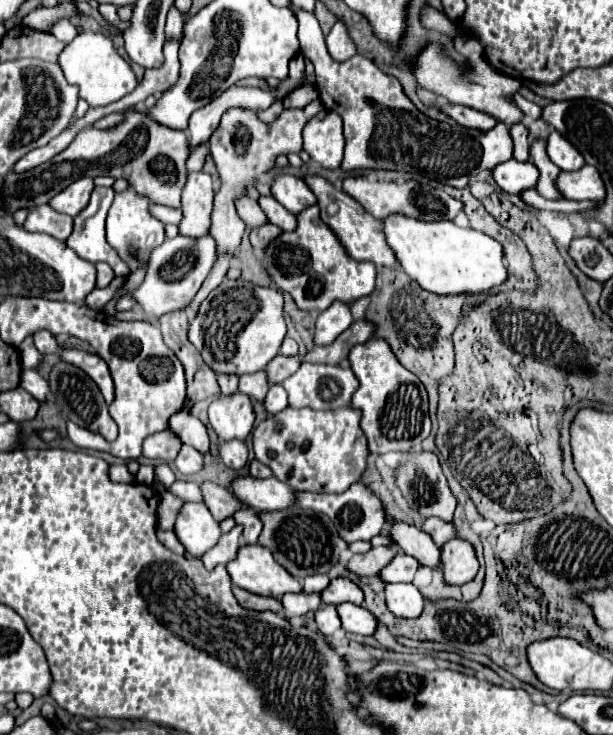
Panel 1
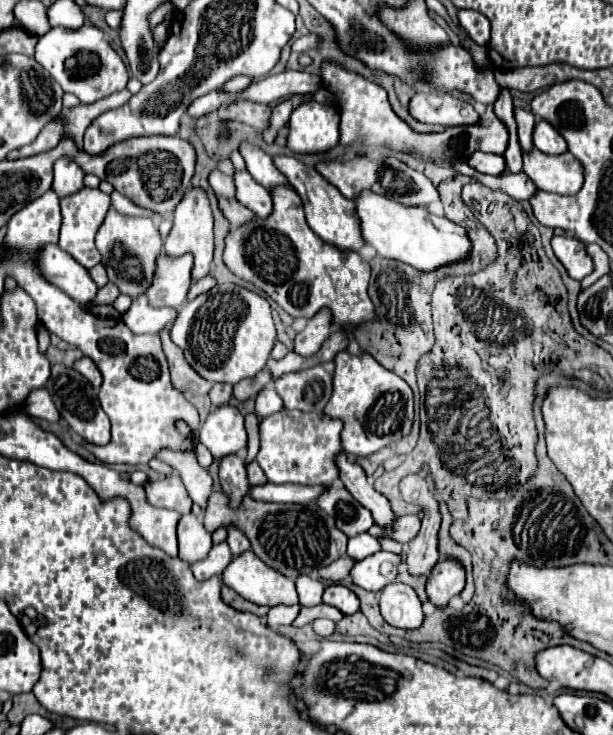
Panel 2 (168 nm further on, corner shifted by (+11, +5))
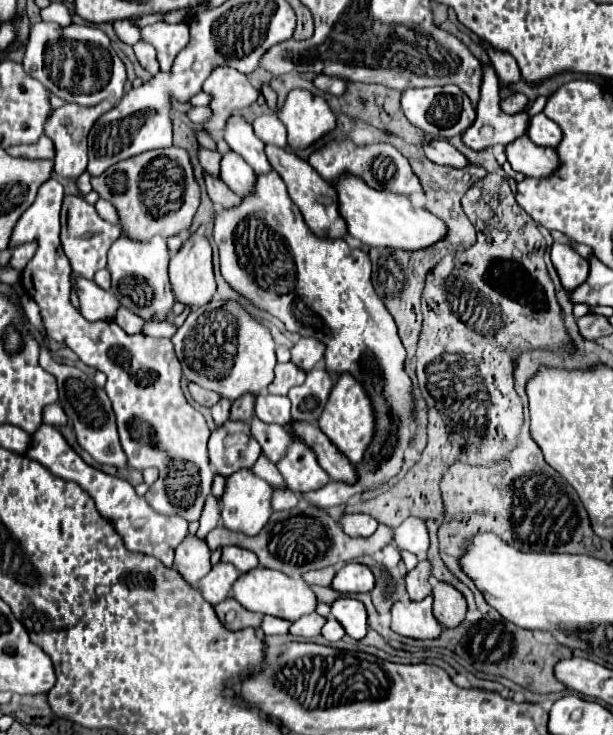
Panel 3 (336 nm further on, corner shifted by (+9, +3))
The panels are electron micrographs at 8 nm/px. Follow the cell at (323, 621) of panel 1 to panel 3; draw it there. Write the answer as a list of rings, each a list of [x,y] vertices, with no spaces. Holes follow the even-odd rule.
[[[327,617],[327,623],[323,625],[321,635],[323,635],[327,641],[339,641],[339,639],[345,635],[345,631],[343,631],[343,627],[341,627],[341,623],[339,623],[337,619]]]

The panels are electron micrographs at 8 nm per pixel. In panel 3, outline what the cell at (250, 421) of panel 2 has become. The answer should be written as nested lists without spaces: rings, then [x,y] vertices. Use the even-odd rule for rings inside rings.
[[[261,453],[261,455],[259,455],[259,459],[257,459],[257,461],[255,461],[255,465],[251,467],[251,471],[253,471],[257,477],[261,477],[261,479],[269,481],[273,487],[285,487],[283,477],[279,475],[279,471],[277,471],[275,463],[271,463],[271,461],[269,461],[269,457],[267,457],[265,453]]]

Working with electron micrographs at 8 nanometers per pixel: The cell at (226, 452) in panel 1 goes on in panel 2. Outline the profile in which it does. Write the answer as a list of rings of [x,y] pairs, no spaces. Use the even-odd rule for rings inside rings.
[[[237,455],[223,457],[219,463],[219,481],[221,481],[221,491],[229,497],[229,507],[237,509],[241,507],[243,497],[249,495],[249,479],[245,471],[245,463]]]

